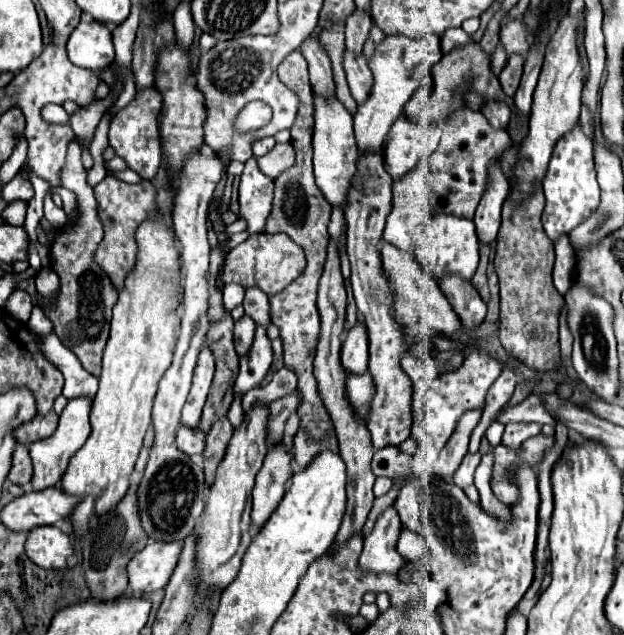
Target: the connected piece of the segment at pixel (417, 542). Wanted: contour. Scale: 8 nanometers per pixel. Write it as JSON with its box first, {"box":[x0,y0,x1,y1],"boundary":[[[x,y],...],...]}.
{"box":[397,526,427,561],"boundary":[[[401,526],[401,534],[399,534],[399,540],[397,540],[397,551],[407,561],[415,559],[421,560],[421,556],[427,554],[427,545],[425,538],[405,526]]]}

